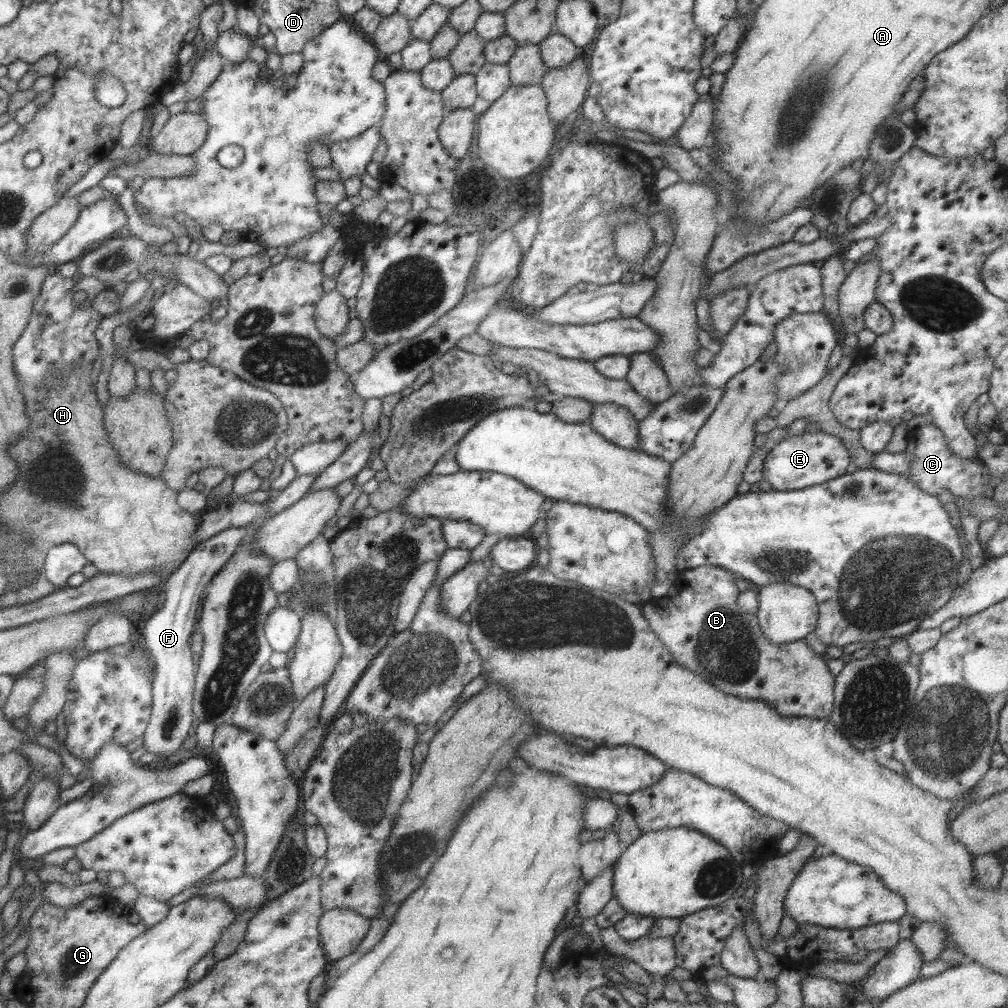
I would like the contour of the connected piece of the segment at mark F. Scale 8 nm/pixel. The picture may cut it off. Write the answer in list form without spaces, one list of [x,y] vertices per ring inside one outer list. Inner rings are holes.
[[[229,527],[202,540],[201,543],[197,543],[192,548],[192,551],[189,552],[189,556],[185,557],[185,560],[179,564],[179,567],[174,572],[171,572],[171,576],[162,582],[161,588],[165,592],[163,606],[159,610],[154,610],[153,614],[145,622],[145,628],[142,630],[143,644],[152,660],[153,682],[151,687],[152,710],[146,729],[142,734],[142,746],[147,752],[152,752],[156,756],[160,756],[161,759],[167,759],[177,752],[177,749],[182,746],[183,740],[189,736],[196,723],[192,715],[192,695],[194,692],[196,665],[193,664],[191,659],[192,650],[190,649],[189,639],[191,639],[192,633],[196,628],[197,608],[200,608],[199,602],[201,602],[203,588],[205,588],[207,583],[210,583],[213,576],[229,561],[231,555],[237,551],[245,535],[245,527]]]

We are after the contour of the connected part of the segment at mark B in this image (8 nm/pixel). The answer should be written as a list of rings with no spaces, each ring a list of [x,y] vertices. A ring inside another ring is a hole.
[[[705,564],[705,566],[697,566],[697,568],[689,568],[685,570],[678,570],[676,579],[673,582],[673,586],[676,588],[675,596],[664,596],[661,599],[648,599],[642,602],[639,607],[641,611],[641,617],[647,621],[647,627],[651,630],[653,635],[657,635],[657,638],[665,645],[665,648],[669,650],[677,664],[685,667],[687,670],[694,672],[705,679],[709,684],[712,684],[714,688],[717,688],[720,692],[730,696],[737,696],[741,699],[755,700],[763,702],[777,711],[780,715],[786,717],[802,717],[807,719],[825,719],[831,714],[833,699],[834,699],[834,684],[835,677],[829,673],[827,664],[821,659],[821,655],[815,654],[811,649],[807,647],[804,639],[794,640],[793,642],[783,643],[781,645],[773,644],[768,638],[763,637],[761,630],[758,628],[758,622],[756,616],[745,612],[739,608],[737,601],[737,595],[739,590],[735,585],[735,575],[730,571],[724,570],[720,567],[715,567]]]

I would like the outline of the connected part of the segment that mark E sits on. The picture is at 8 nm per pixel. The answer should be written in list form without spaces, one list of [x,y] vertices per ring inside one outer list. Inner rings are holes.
[[[821,431],[791,435],[781,439],[767,452],[762,462],[760,480],[769,482],[775,490],[799,490],[841,476],[849,462],[848,451],[835,436]]]

